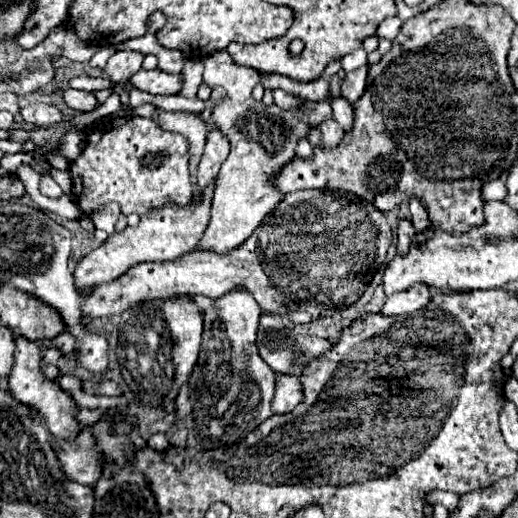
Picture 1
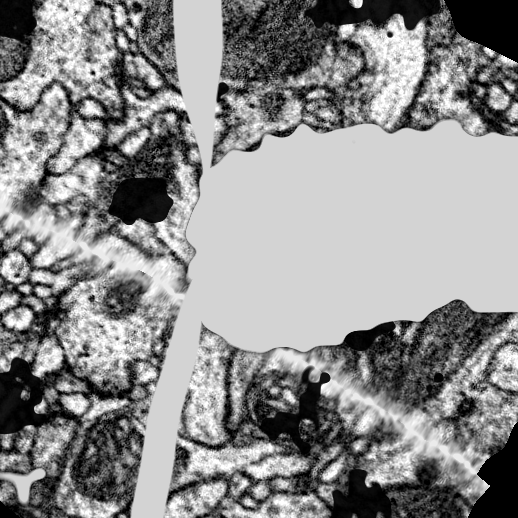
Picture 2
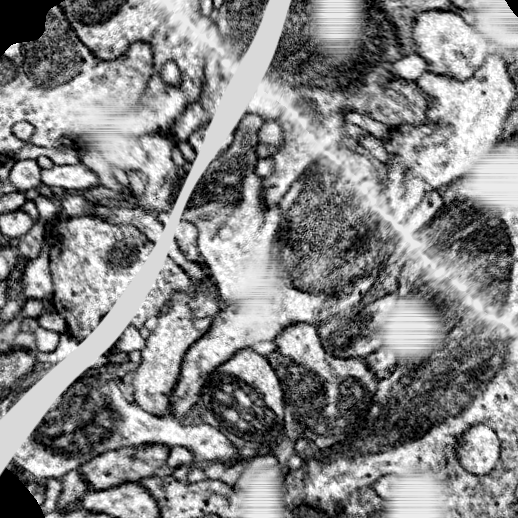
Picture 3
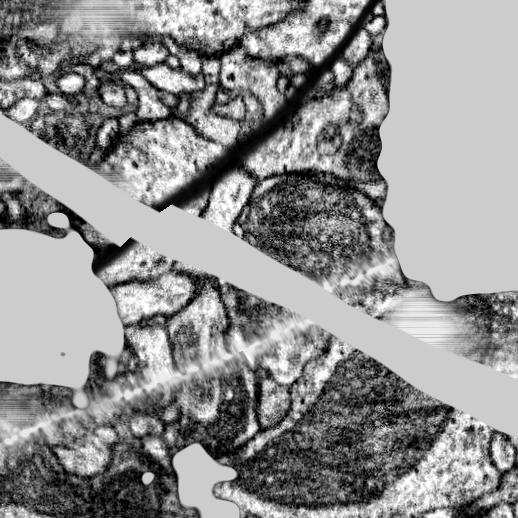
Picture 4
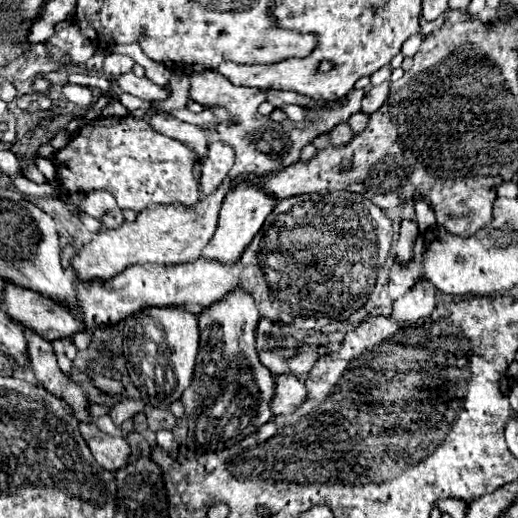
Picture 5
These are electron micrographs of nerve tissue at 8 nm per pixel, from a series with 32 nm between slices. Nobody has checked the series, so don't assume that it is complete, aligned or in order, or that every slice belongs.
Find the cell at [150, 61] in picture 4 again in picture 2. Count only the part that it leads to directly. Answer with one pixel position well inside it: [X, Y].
[15, 267]

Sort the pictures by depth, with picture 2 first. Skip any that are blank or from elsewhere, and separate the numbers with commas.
2, 3, 1, 5, 4

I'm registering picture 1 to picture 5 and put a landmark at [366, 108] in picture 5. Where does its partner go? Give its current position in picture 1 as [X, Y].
[346, 95]

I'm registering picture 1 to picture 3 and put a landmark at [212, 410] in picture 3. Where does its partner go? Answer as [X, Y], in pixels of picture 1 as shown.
[121, 330]

